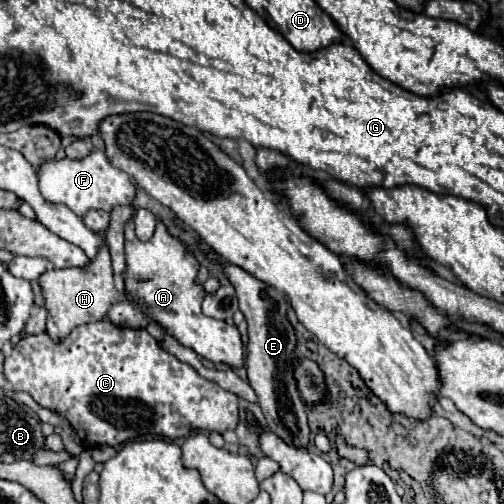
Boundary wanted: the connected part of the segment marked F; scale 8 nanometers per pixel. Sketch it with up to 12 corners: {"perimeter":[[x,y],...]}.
{"perimeter":[[103,148],[41,166],[43,198],[77,216],[131,204],[135,184]]}

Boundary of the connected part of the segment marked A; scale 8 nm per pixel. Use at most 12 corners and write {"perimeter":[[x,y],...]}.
{"perimeter":[[161,222],[125,224],[125,292],[213,364],[243,366],[239,330],[201,312],[199,264]]}

